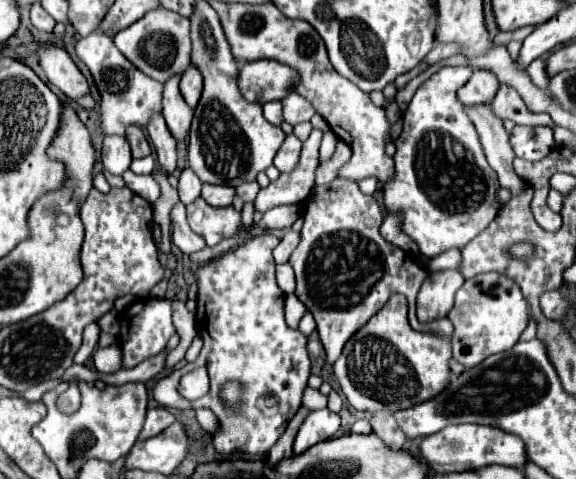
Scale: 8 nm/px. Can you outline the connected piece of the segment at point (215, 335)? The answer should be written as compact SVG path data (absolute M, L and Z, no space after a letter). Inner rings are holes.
M261 234L199 268L195 326L197 334L203 338L203 348L195 362L185 364L181 370L173 370L169 376L161 378L153 390L155 400L167 408L209 408L219 420L213 446L225 458L235 458L237 454L267 456L285 432L289 420L297 414L311 374L307 338L291 330L283 318L285 294L275 282L275 264L271 256L277 244L279 238ZM197 368L207 368L211 380L209 392L199 400L185 400L177 390L179 380ZM229 380L239 380L245 386L245 406L239 414L229 414L229 410L221 406L219 390Z

